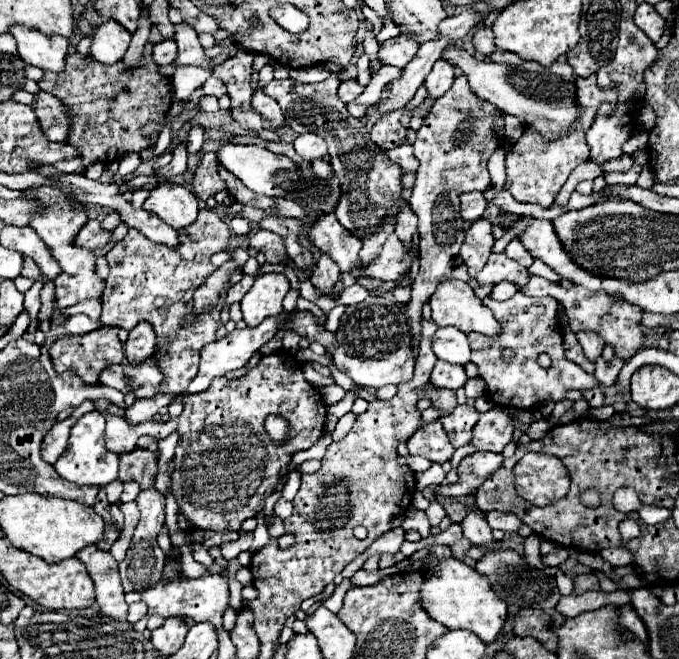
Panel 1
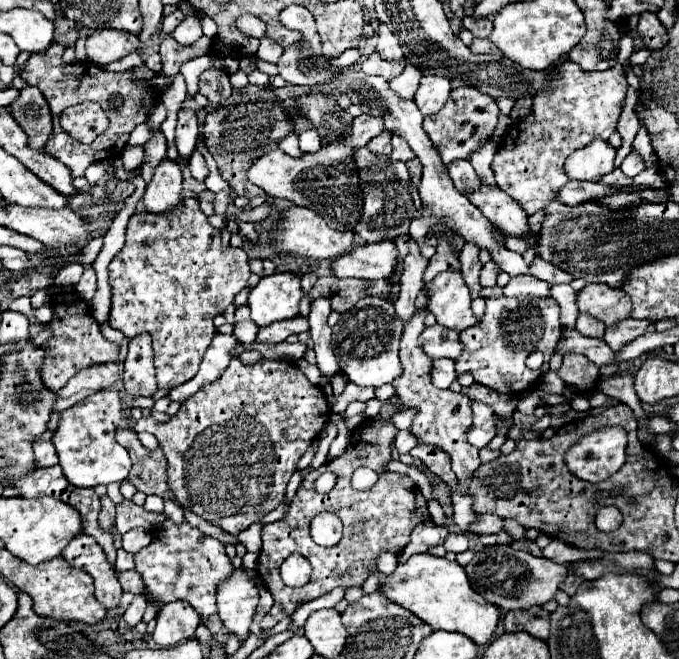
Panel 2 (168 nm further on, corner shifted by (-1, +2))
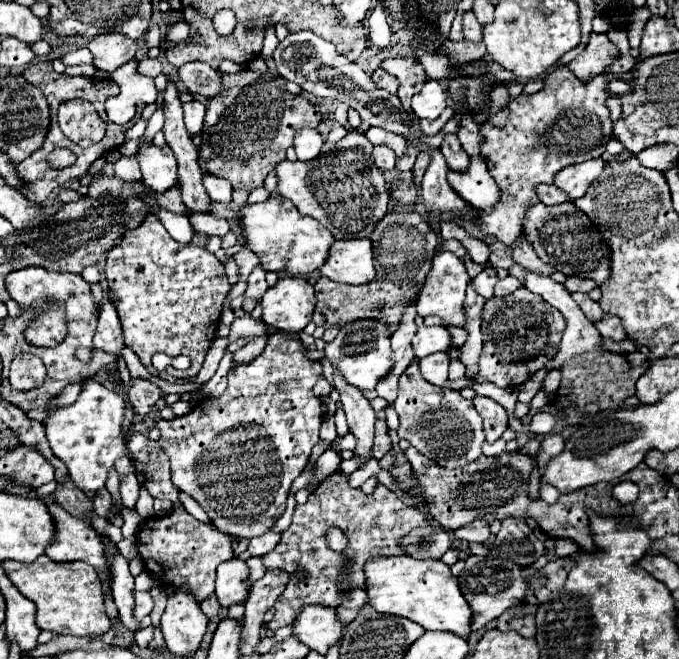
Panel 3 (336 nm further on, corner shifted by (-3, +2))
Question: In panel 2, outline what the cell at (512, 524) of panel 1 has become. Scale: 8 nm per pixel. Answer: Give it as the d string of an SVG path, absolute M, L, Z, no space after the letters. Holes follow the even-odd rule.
M478 515L478 521L474 525L472 533L500 533L504 529L504 519L502 517L494 517L494 515Z

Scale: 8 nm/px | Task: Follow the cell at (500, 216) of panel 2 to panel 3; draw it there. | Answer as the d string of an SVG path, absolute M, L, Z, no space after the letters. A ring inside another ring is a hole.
M470 157L470 165L464 173L448 171L448 183L456 193L460 193L460 197L464 197L464 201L480 211L490 211L500 199L500 189L492 181L484 159L480 157Z

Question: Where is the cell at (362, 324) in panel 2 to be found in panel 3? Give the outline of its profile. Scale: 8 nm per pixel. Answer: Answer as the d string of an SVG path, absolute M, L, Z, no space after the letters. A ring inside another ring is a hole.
M356 321L340 327L338 337L324 347L324 353L332 367L338 369L338 373L354 385L360 391L374 389L378 379L392 369L392 359L390 359L390 339L386 335L388 325L380 325L380 321Z

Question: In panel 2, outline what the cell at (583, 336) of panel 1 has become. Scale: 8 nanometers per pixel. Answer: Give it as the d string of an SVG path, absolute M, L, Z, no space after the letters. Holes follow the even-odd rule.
M580 315L576 321L576 329L590 339L604 339L604 331L606 327L602 325L602 321L590 317L590 315Z

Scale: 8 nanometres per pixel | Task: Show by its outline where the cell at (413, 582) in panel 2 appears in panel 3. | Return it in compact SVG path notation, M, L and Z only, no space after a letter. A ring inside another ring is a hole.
M372 557L364 565L368 603L386 615L406 617L416 621L426 631L450 631L462 639L470 637L470 609L464 601L458 579L442 561L416 561L414 557Z

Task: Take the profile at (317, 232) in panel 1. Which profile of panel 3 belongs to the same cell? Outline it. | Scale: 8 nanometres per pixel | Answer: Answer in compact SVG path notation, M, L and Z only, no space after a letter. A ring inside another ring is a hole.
M272 195L264 203L242 205L236 219L240 221L248 249L258 255L260 265L266 271L282 273L286 277L304 277L316 271L326 261L328 249L334 241L332 233L324 225L312 217L300 215L298 209L280 195Z

